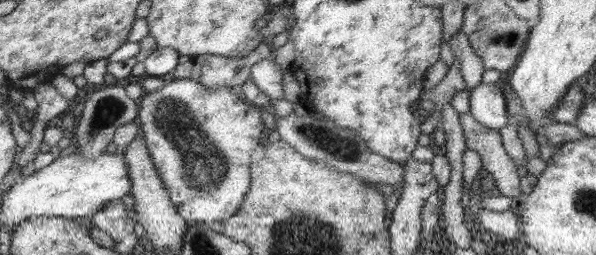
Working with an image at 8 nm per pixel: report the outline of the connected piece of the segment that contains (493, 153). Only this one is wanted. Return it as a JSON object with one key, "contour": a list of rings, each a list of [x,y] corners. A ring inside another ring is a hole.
{"contour":[[[470,112],[459,113],[459,120],[468,149],[479,153],[483,168],[495,179],[495,184],[506,197],[518,198],[520,177],[516,164],[502,145],[498,129],[488,129],[478,123]]]}

